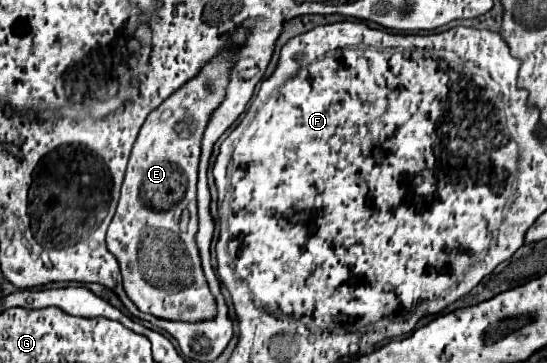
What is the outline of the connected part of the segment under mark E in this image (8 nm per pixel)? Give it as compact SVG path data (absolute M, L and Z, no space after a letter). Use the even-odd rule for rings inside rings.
M237 28L231 34L231 44L227 50L221 50L189 84L183 84L173 96L169 96L159 108L155 108L131 150L127 174L121 186L120 198L115 216L107 230L107 248L119 262L123 288L133 304L155 318L165 320L181 320L181 322L197 322L197 320L213 320L217 316L217 304L213 294L209 292L205 274L201 270L201 258L195 244L197 234L197 164L201 156L201 136L205 132L205 124L209 124L209 116L215 112L217 104L225 100L225 86L229 82L229 72L237 64L237 52L245 44L249 36L247 28Z

